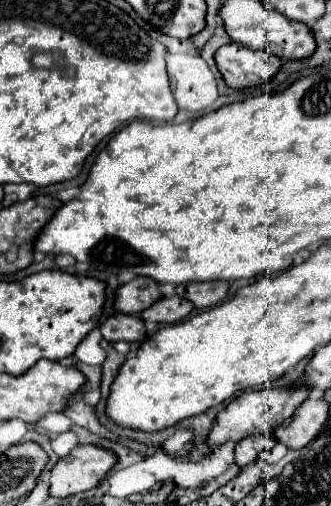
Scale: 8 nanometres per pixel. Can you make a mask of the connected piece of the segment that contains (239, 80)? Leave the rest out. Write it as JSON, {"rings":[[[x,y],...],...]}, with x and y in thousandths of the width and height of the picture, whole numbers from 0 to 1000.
{"rings":[[[695,83],[653,103],[653,130],[695,174],[761,174],[828,154],[852,123],[804,99],[755,99]]]}

